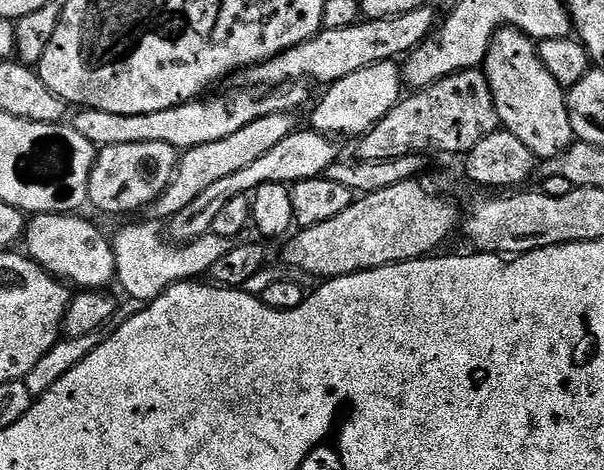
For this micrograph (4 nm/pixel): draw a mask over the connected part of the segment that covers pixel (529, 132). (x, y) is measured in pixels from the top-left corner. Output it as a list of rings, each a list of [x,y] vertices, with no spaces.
[[[509,28],[497,30],[486,53],[484,73],[492,88],[492,96],[496,100],[499,123],[508,132],[512,132],[512,136],[517,136],[534,153],[535,159],[545,160],[560,156],[574,143],[576,139],[572,132],[572,124],[568,120],[566,91],[560,84],[556,84],[552,72],[548,72],[548,68],[544,68],[538,55],[535,39],[521,34],[518,30]]]

